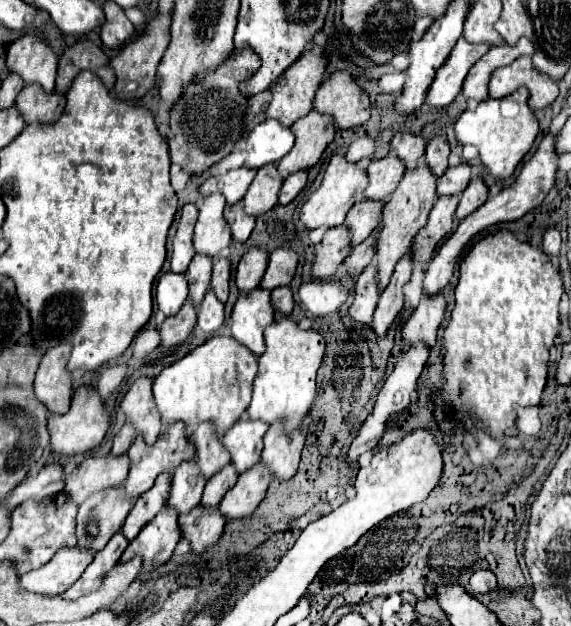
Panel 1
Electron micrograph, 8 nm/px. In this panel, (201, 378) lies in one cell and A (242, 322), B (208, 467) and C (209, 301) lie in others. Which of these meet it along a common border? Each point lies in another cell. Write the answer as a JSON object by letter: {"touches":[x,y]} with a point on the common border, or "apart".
{"A":{"touches":[243,344]},"B":{"touches":[208,422]},"C":{"touches":[213,333]}}

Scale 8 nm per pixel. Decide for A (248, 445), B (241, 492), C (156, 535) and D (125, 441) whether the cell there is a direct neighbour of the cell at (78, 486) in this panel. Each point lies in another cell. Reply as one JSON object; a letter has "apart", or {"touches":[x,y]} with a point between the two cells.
{"A":"apart","B":"apart","C":"apart","D":{"touches":[117,455]}}

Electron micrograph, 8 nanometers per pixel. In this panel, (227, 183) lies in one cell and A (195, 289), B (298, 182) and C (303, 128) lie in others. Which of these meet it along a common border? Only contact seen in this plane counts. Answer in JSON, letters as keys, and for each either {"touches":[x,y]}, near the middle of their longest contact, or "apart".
{"A":"apart","B":"apart","C":"apart"}

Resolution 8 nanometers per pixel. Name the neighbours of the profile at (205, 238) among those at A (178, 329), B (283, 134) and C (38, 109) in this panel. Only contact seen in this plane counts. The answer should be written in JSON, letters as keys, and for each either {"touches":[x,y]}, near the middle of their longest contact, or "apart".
{"A":"apart","B":"apart","C":"apart"}

